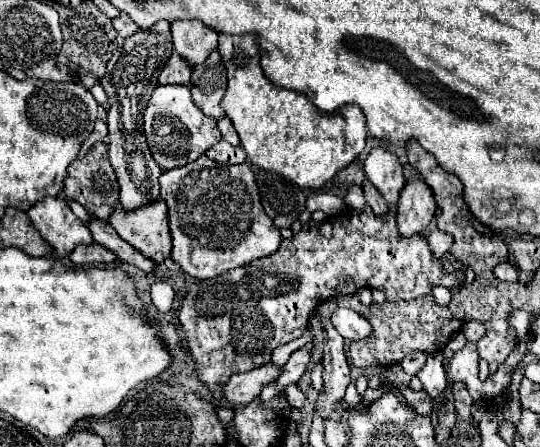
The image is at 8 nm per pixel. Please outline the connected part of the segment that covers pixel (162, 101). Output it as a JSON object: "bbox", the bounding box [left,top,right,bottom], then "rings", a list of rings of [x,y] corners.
{"bbox":[144,86,222,170],"rings":[[[158,86],[144,112],[144,134],[150,146],[154,160],[162,170],[172,170],[194,162],[210,146],[214,146],[222,136],[216,126],[216,120],[210,120],[200,112],[200,108],[190,98],[188,86]]]}

